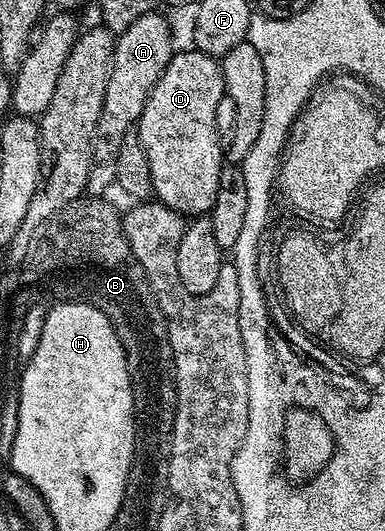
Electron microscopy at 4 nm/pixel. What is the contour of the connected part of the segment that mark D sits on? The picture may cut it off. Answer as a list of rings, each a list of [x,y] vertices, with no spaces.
[[[196,48],[174,52],[163,75],[149,93],[143,115],[135,126],[142,146],[146,149],[153,192],[156,200],[165,208],[174,209],[182,215],[205,215],[212,210],[215,191],[219,191],[219,171],[223,164],[223,140],[217,134],[217,108],[225,100],[225,80],[218,58],[198,53]]]

